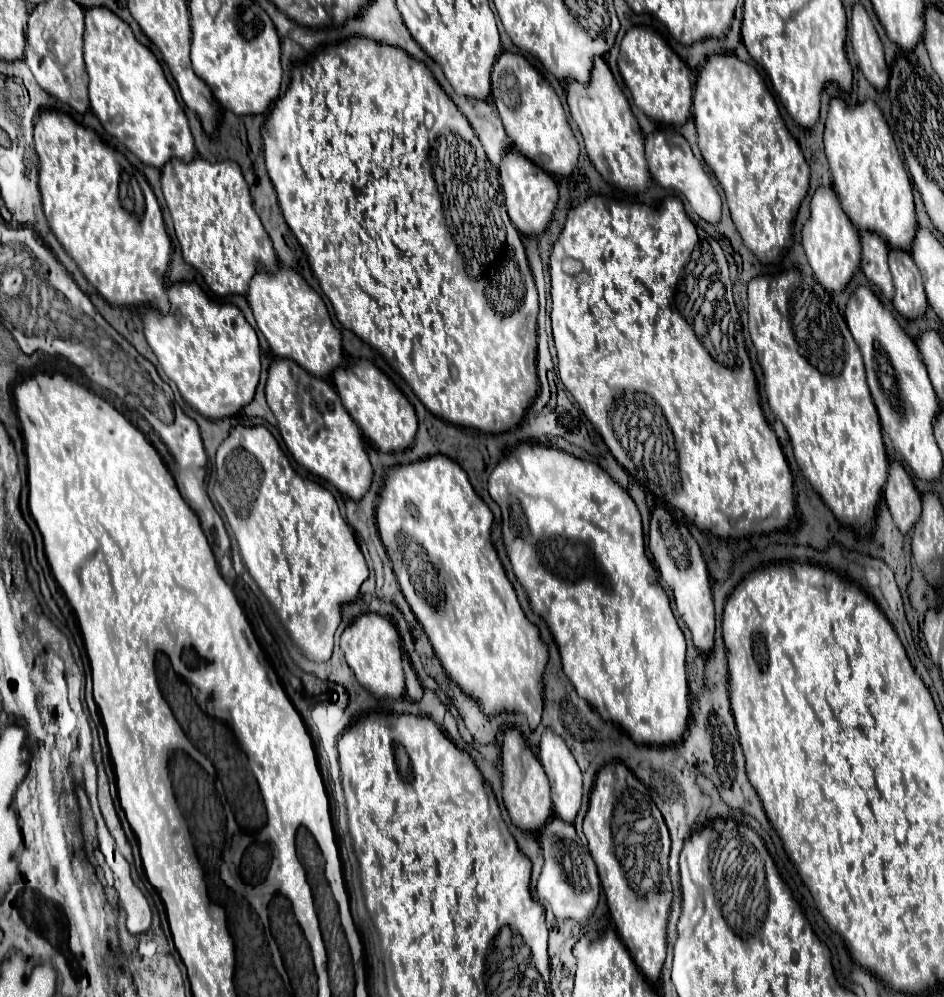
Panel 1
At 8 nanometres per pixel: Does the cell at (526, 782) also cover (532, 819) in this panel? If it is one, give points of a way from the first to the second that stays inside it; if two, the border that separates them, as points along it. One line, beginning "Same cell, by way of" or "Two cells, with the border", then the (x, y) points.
Same cell, by way of (537, 817)

